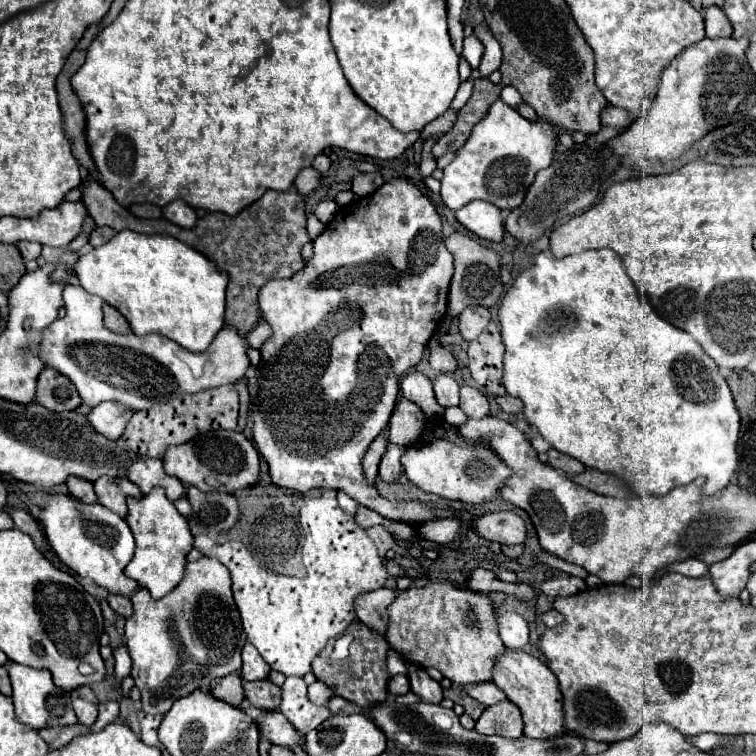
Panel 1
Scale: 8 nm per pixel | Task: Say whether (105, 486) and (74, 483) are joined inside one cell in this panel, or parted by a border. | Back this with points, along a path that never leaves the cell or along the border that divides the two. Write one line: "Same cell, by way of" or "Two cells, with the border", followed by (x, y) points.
Two cells, with the border (93, 483), (93, 487), (97, 496), (97, 501)

